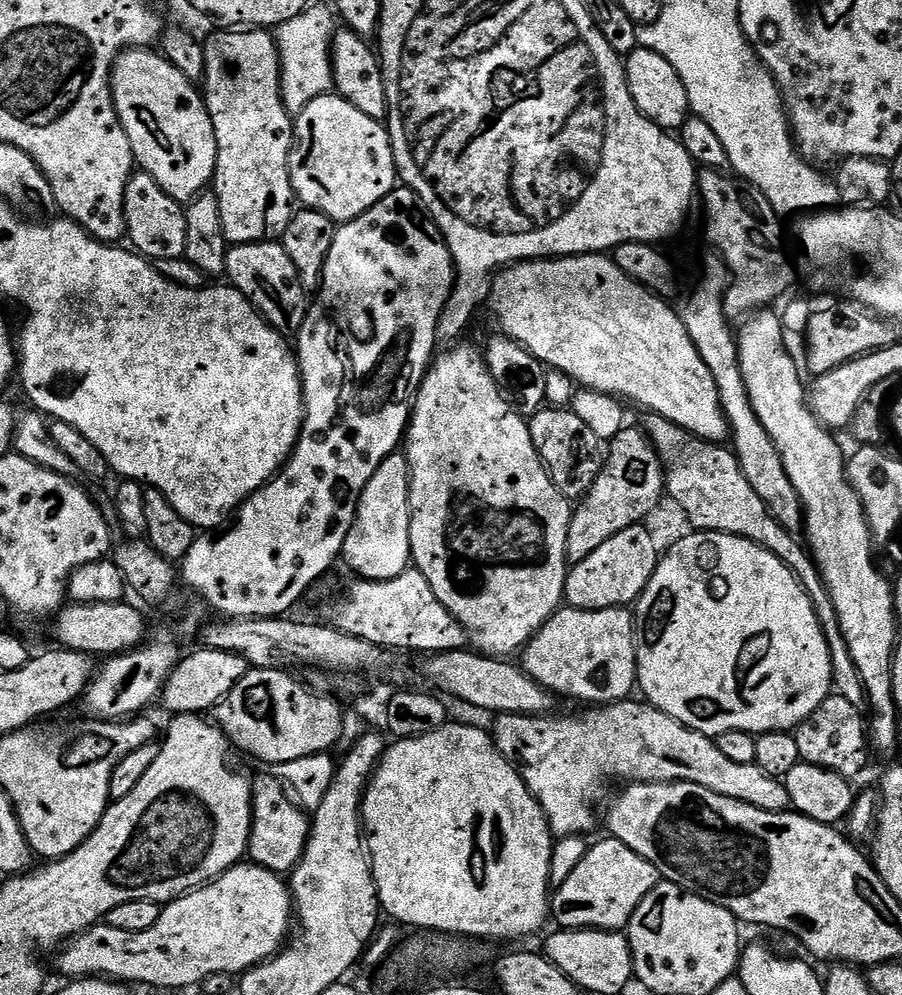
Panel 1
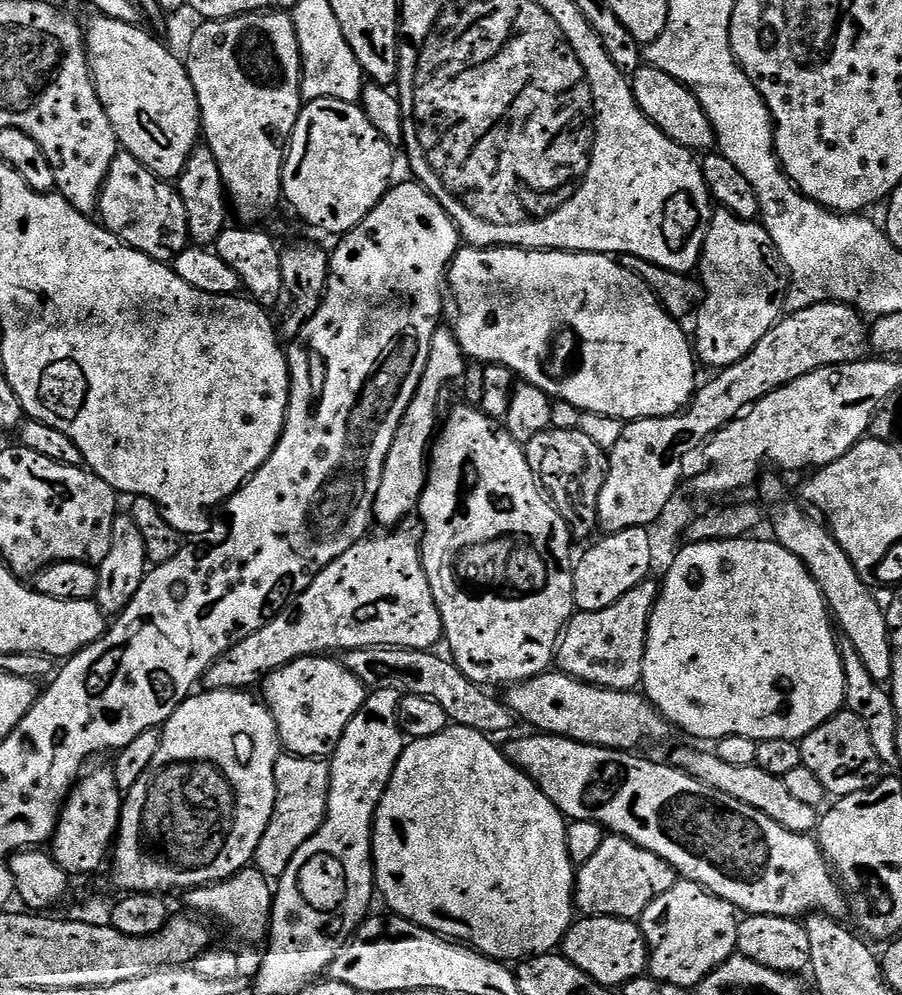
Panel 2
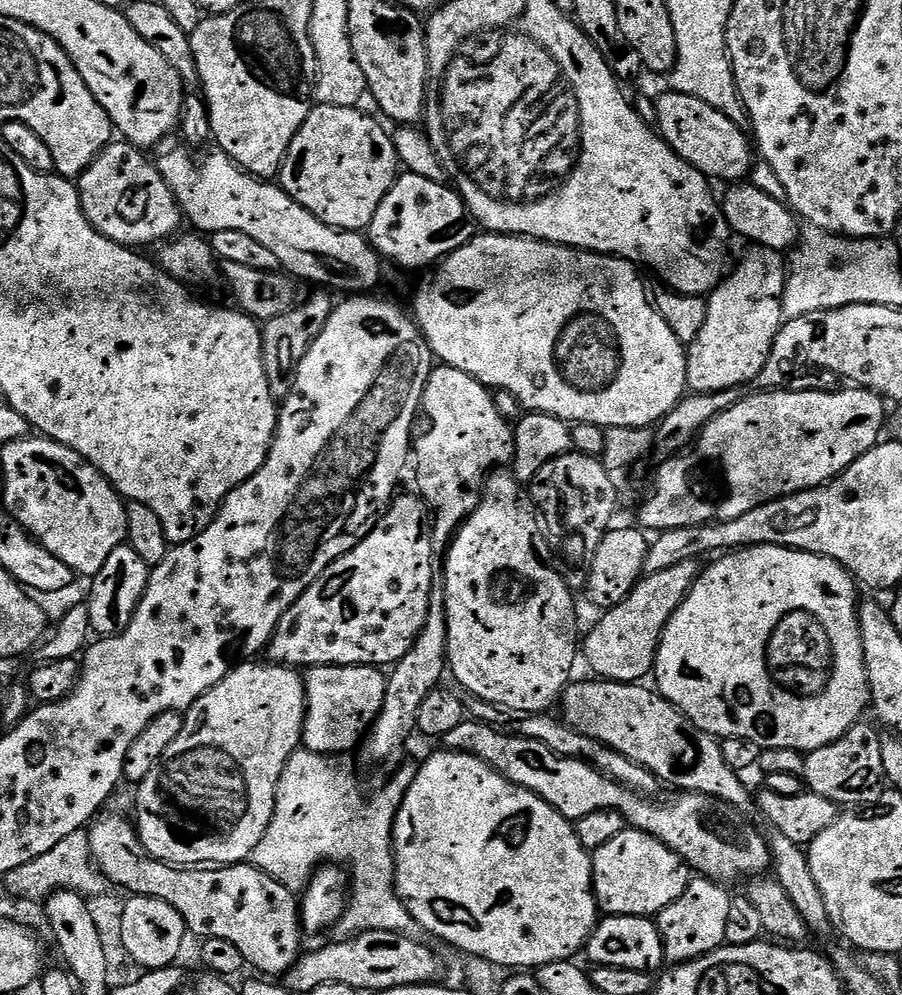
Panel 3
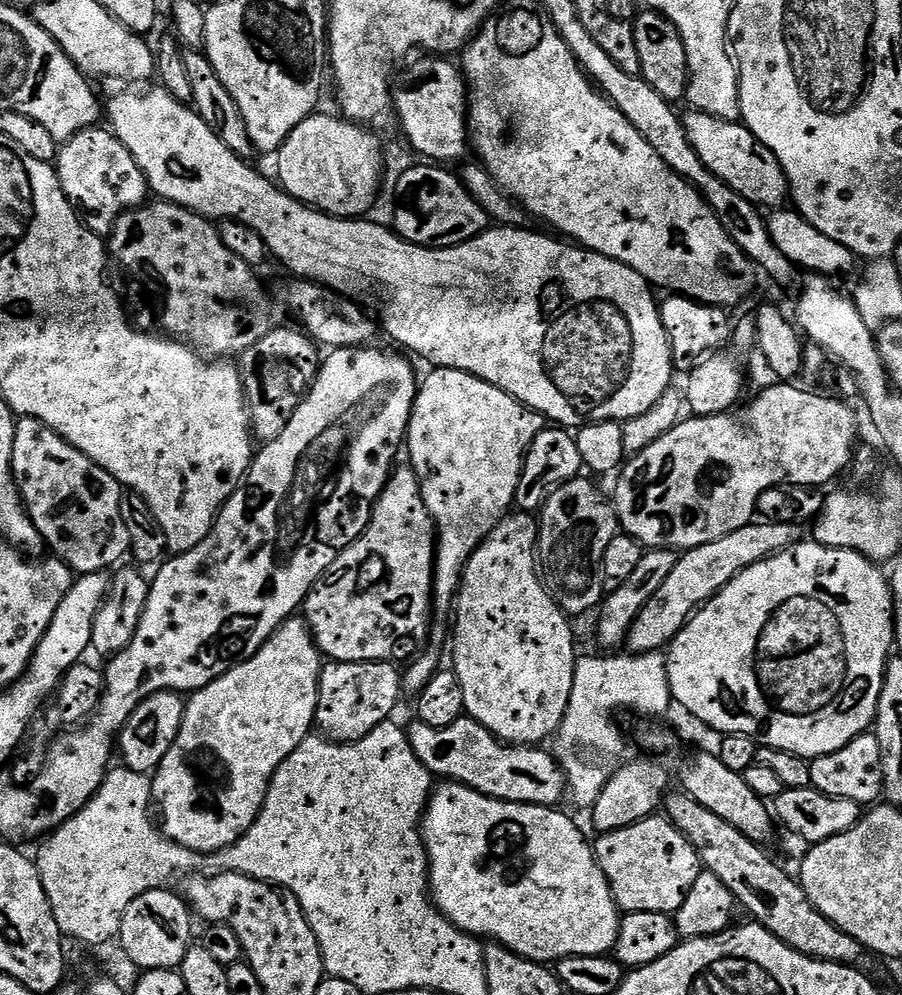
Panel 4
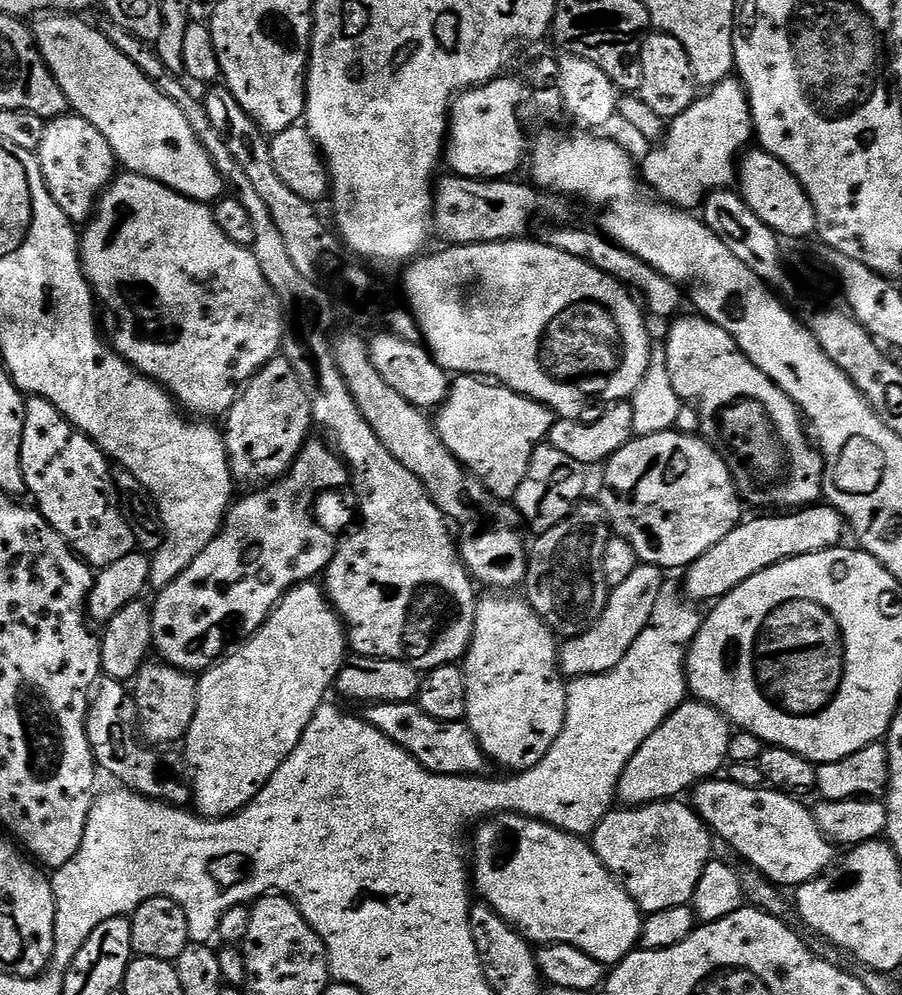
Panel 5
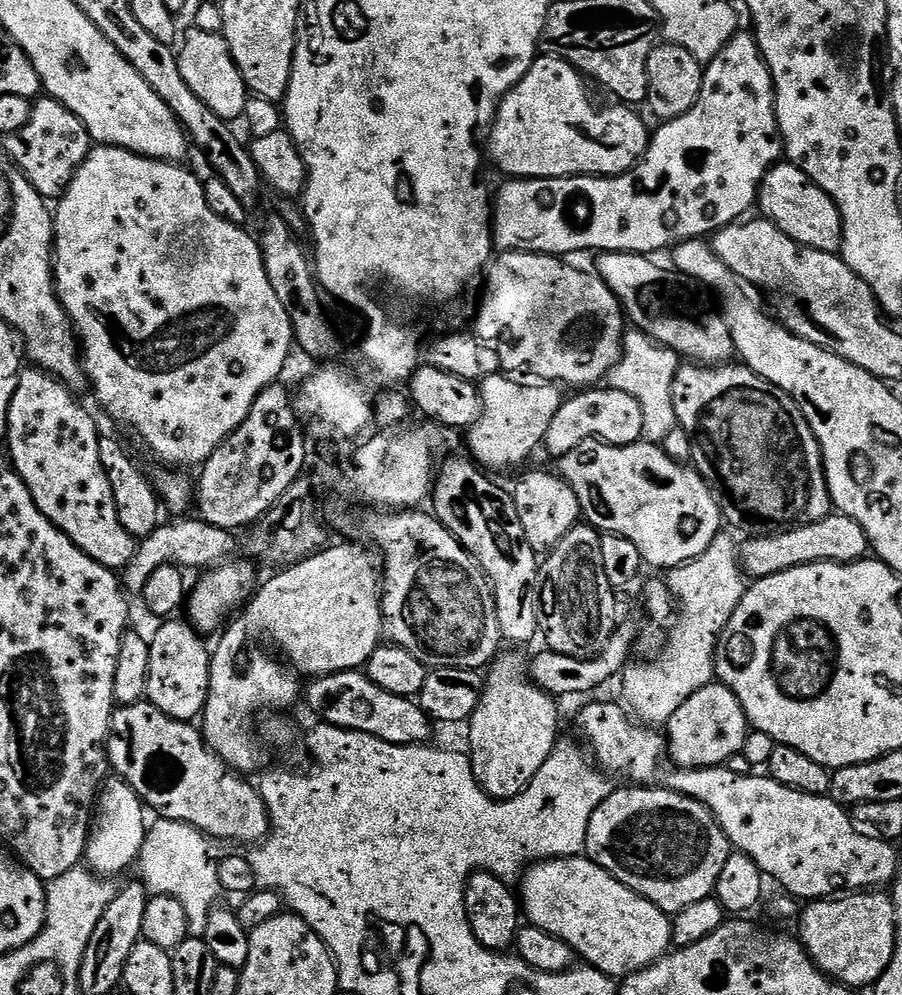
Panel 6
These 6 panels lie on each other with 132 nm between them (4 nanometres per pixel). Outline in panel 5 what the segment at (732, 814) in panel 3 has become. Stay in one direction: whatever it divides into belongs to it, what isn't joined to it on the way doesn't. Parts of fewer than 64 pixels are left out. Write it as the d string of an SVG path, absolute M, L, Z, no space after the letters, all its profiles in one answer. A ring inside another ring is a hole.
M373 702L363 711L363 719L367 720L370 726L382 730L386 738L402 746L402 750L409 752L426 770L436 772L440 776L475 776L485 771L484 751L467 723L459 720L442 722L438 718L430 718L430 714L423 712L416 702L407 704Z

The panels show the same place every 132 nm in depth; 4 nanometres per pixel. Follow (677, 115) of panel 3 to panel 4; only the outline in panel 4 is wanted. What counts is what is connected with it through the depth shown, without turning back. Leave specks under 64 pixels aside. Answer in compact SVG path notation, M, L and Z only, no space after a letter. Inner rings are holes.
M695 110L683 113L682 119L686 138L690 138L690 146L694 146L706 170L726 182L730 190L742 194L742 198L746 198L751 204L763 206L765 209L768 207L768 210L783 205L789 199L788 179L784 176L778 158L774 158L772 151L761 140L757 140L756 135L743 122L723 120Z

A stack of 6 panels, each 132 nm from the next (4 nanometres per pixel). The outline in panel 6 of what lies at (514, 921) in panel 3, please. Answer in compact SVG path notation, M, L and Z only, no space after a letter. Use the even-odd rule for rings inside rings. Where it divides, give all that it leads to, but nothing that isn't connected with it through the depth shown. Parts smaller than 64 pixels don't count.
M584 854L542 860L531 865L523 873L518 896L522 901L523 915L531 927L546 930L546 934L554 934L554 938L562 938L562 942L566 942L566 946L570 946L579 959L580 956L584 959L581 961L587 967L596 968L613 978L632 976L643 968L649 968L654 961L668 955L673 947L669 913L663 912L658 906L654 906L654 902L642 898L634 890L618 882L618 878L614 878Z

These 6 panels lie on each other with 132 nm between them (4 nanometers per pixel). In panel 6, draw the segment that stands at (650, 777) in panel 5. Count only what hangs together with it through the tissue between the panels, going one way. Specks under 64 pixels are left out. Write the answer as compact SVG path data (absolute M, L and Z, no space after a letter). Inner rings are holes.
M707 684L698 694L690 694L678 706L674 718L666 725L666 756L677 769L718 768L727 765L730 758L741 755L750 725L742 710L742 702L725 684Z

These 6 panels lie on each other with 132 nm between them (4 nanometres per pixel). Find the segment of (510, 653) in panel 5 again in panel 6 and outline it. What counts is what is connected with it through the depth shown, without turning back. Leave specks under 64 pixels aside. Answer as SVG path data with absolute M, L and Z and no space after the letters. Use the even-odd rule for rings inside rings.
M503 656L491 665L492 673L487 673L482 698L466 724L468 740L472 743L474 778L496 800L509 800L522 794L534 774L542 770L546 758L550 758L561 735L557 697L533 683L527 659Z

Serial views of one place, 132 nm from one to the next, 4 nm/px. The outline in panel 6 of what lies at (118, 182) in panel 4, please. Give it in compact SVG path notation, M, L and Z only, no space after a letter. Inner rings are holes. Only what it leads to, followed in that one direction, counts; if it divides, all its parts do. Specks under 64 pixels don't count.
M51 98L37 99L32 105L30 122L2 140L2 151L17 164L34 190L38 190L38 194L48 202L59 201L93 147L92 135L84 123L69 108Z

